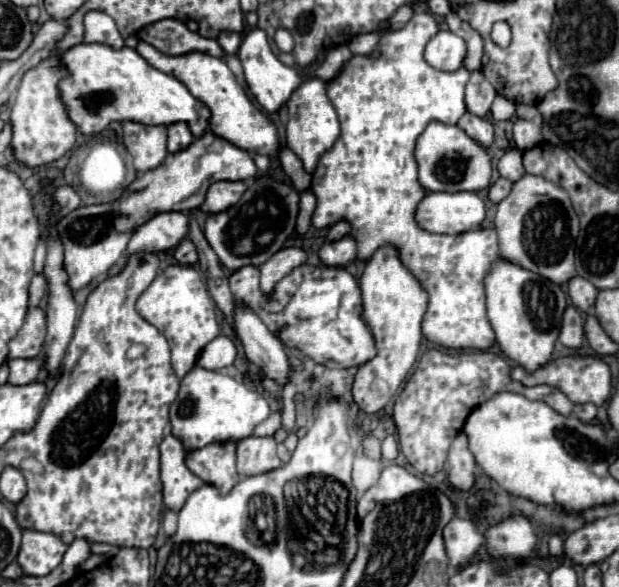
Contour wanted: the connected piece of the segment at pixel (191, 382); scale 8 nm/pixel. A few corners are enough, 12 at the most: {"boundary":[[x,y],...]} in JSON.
{"boundary":[[195,367],[169,409],[185,451],[239,441],[269,417],[257,389]]}

